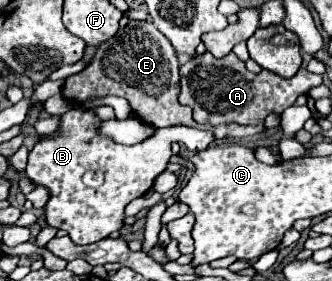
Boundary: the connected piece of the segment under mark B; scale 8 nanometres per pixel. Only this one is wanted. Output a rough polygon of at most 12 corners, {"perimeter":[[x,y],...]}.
{"perimeter":[[71,109],[37,139],[25,171],[51,191],[47,225],[77,245],[123,227],[173,141],[211,131],[167,127],[121,145]]}

